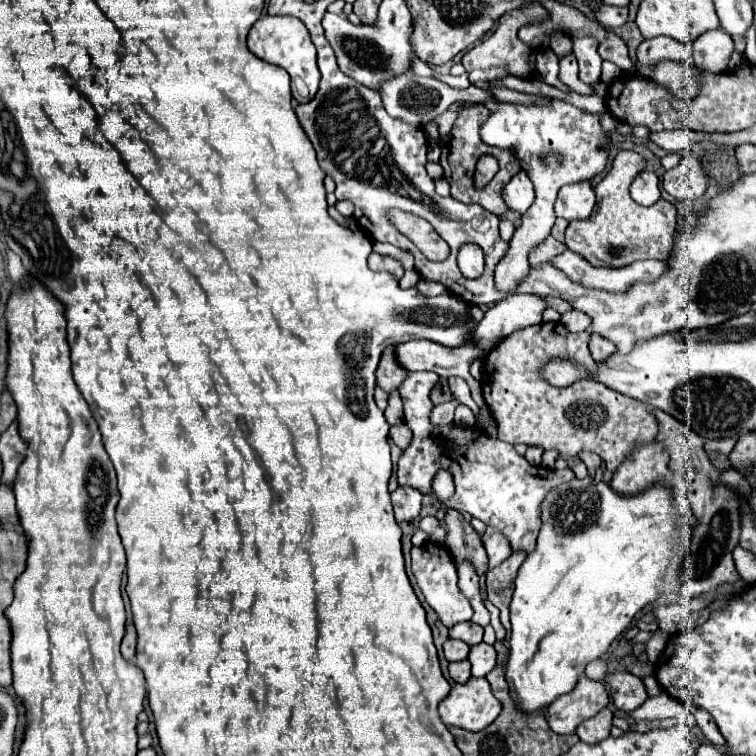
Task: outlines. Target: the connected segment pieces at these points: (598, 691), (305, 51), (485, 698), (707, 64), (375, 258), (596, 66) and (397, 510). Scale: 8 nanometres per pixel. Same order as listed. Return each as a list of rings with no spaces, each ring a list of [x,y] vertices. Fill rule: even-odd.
[[[582,676],[572,692],[548,706],[548,726],[556,734],[574,734],[576,726],[606,708],[608,700],[610,698],[602,682]]]
[[[262,16],[248,34],[248,48],[252,54],[256,54],[260,60],[276,64],[284,68],[290,74],[294,96],[298,96],[298,82],[302,82],[308,88],[308,100],[314,98],[320,82],[320,72],[316,64],[316,48],[310,40],[310,34],[306,32],[306,26],[298,18],[290,16]]]
[[[470,678],[466,684],[456,684],[440,702],[440,718],[446,726],[478,732],[490,726],[502,710],[494,698],[486,678]]]
[[[720,28],[710,30],[710,32],[702,34],[692,46],[694,66],[702,68],[704,72],[718,74],[730,62],[732,52],[734,52],[734,42],[732,42],[730,34],[726,34]]]
[[[372,252],[372,254],[368,256],[368,266],[370,266],[372,270],[388,270],[388,272],[394,272],[396,278],[402,278],[402,274],[404,274],[402,264],[400,264],[396,258],[392,258],[392,256],[382,256],[382,254],[376,254],[376,252]]]
[[[584,36],[573,41],[573,53],[580,65],[580,78],[586,82],[600,82],[602,58],[598,54],[598,40]]]
[[[398,488],[392,492],[392,506],[398,522],[412,522],[422,508],[422,494],[416,492],[414,488]]]

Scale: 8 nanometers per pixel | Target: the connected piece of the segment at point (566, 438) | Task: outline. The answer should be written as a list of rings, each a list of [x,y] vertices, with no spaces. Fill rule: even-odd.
[[[542,322],[510,334],[484,360],[482,394],[498,424],[498,438],[502,442],[542,446],[544,450],[554,448],[562,456],[596,452],[606,468],[614,472],[634,450],[634,444],[656,438],[658,422],[650,406],[592,380],[568,388],[554,388],[538,376],[542,364],[552,358],[570,358],[586,368],[594,368],[596,362],[590,356],[588,340],[588,332],[572,334],[560,322]]]

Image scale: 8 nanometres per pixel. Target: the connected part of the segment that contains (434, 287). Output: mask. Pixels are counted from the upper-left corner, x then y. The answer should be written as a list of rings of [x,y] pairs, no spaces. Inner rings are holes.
[[[420,278],[416,288],[418,288],[418,290],[422,290],[426,296],[438,296],[440,292],[444,292],[444,286],[442,286],[442,284],[432,282],[432,280],[426,280],[426,278]]]

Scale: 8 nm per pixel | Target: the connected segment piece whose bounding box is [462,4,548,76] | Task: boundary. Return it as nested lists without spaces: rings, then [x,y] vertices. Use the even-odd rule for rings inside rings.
[[[526,4],[522,10],[506,12],[506,14],[498,20],[498,28],[494,30],[494,34],[492,34],[488,40],[476,44],[474,48],[470,48],[470,50],[464,54],[464,58],[462,58],[464,68],[466,68],[466,70],[476,70],[476,68],[488,70],[488,68],[492,68],[492,66],[500,66],[500,68],[504,68],[504,70],[508,70],[508,72],[512,72],[512,74],[516,74],[516,76],[522,76],[522,74],[526,74],[526,72],[532,72],[532,70],[536,68],[536,64],[534,64],[536,52],[530,50],[524,42],[520,42],[518,36],[516,36],[516,32],[518,32],[520,26],[530,24],[532,20],[542,22],[542,20],[546,20],[546,18],[548,18],[548,12],[546,12],[540,4]]]

